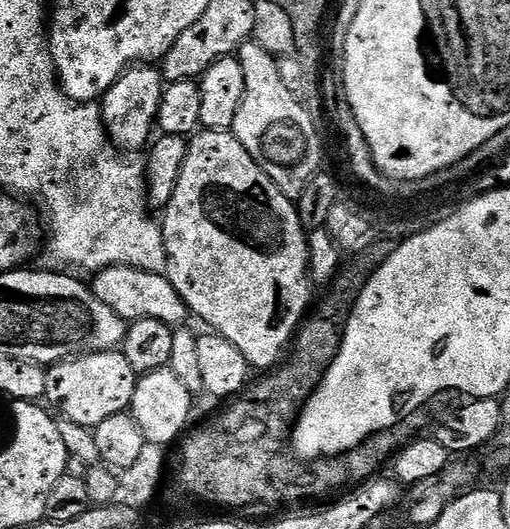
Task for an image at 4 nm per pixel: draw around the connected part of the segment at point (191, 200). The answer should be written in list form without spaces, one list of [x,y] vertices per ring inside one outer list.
[[[202,129],[189,140],[186,156],[179,171],[179,179],[176,181],[175,192],[172,193],[171,201],[164,208],[162,216],[164,216],[163,219],[160,219],[162,244],[166,250],[164,274],[166,278],[172,281],[176,293],[180,293],[180,297],[186,302],[187,308],[193,314],[195,311],[210,326],[207,328],[213,334],[230,341],[244,355],[246,360],[250,362],[251,368],[277,368],[284,352],[291,346],[292,340],[302,320],[306,318],[308,308],[312,303],[312,298],[310,299],[310,287],[312,288],[312,280],[310,278],[310,241],[308,232],[303,229],[302,222],[298,220],[298,213],[291,196],[284,194],[262,172],[260,165],[256,165],[256,161],[252,161],[252,157],[248,157],[248,149],[244,149],[244,145],[240,145],[238,138],[230,131],[208,131]]]

